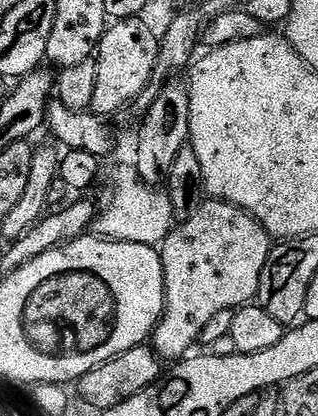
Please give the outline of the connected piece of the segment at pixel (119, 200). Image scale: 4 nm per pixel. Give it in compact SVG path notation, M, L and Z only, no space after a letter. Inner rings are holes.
M137 169L116 171L106 190L110 195L95 213L92 223L93 233L97 237L104 238L107 242L131 242L157 247L169 236L175 225L170 196L143 182L138 177Z

